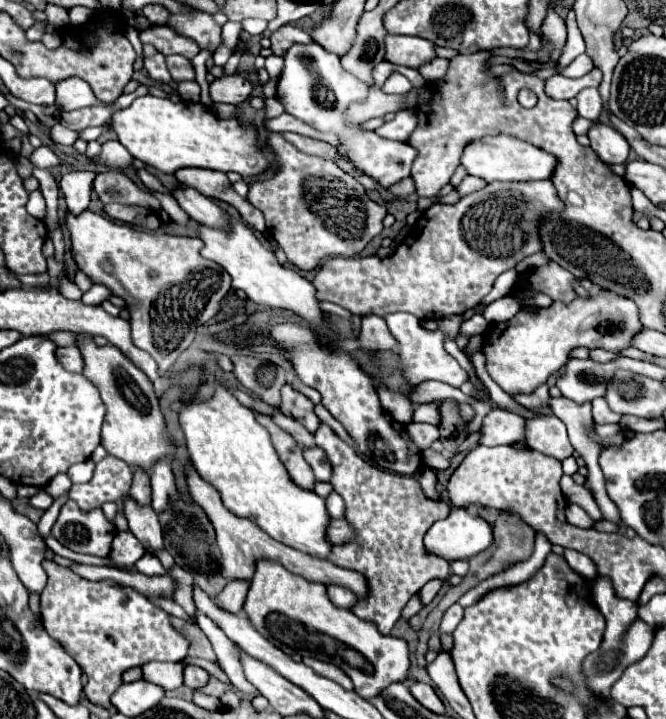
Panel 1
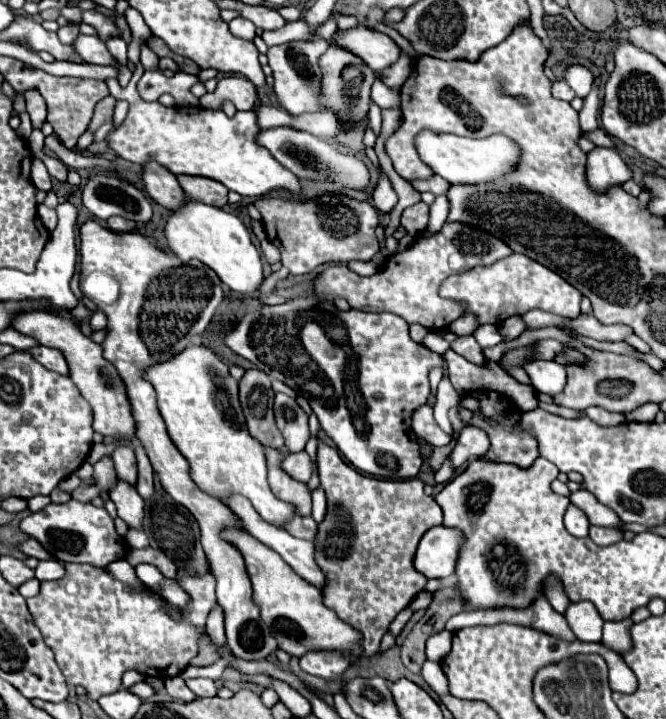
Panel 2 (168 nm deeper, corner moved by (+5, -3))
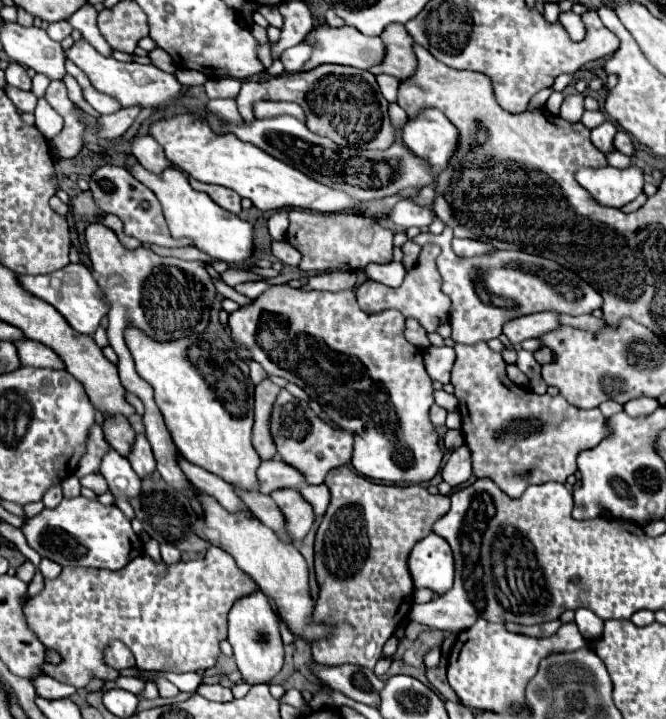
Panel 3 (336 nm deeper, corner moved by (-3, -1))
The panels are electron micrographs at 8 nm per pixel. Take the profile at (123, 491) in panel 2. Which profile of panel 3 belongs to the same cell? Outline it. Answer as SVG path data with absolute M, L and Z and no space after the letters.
M111 448L103 456L99 470L101 470L103 478L107 480L113 496L125 496L125 498L137 496L137 492L141 488L141 478L133 472L133 468L129 468L129 460L125 456L121 456L119 452L115 452Z

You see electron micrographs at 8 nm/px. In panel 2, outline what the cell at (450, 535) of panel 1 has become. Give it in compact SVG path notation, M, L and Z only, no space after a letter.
M435 526L427 530L415 554L415 568L427 578L447 578L455 574L463 544L465 536L459 528Z

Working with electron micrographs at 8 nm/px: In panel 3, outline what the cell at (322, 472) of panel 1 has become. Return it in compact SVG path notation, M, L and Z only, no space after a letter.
M265 460L257 468L257 480L259 480L259 490L261 494L271 494L281 488L301 488L305 486L303 476L299 472L293 472L287 464L281 460Z

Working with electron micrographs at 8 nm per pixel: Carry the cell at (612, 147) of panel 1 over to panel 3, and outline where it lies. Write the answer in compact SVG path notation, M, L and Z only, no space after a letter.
M613 166L581 168L575 180L597 204L609 208L623 208L643 190L643 172L637 166L629 166L627 170L617 170Z

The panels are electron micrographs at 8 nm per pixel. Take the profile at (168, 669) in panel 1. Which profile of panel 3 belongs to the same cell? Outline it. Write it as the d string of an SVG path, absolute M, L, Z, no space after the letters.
M119 676L115 682L117 682L119 688L129 690L129 692L133 692L133 694L141 694L141 690L143 690L143 686L145 686L145 682L143 682L141 678L137 678L137 676Z

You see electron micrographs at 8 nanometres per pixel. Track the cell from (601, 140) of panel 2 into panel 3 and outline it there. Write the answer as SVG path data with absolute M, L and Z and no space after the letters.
M619 132L617 136L615 136L615 146L617 146L617 150L621 152L621 154L625 154L625 156L635 156L635 146L633 146L633 138L631 136L627 136L625 132Z

